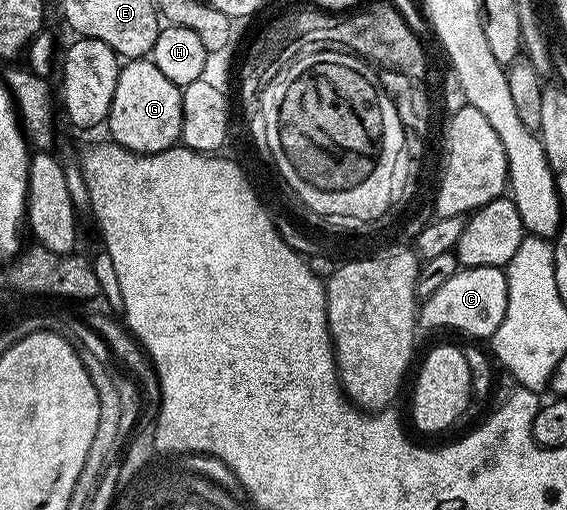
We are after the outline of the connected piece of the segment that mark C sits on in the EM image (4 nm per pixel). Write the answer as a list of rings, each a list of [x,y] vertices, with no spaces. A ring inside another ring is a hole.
[[[495,266],[461,268],[419,304],[419,320],[424,327],[426,324],[429,328],[454,328],[469,336],[485,338],[493,337],[495,330],[499,330],[503,314],[507,314],[507,278],[504,268]]]

